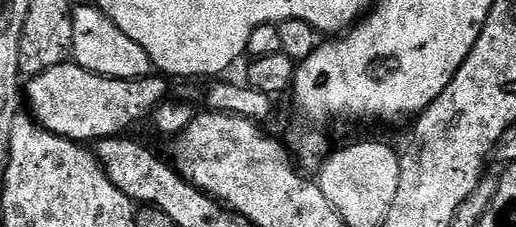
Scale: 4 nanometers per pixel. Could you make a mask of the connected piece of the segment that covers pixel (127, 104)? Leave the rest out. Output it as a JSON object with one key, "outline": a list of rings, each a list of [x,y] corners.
{"outline":[[[76,62],[50,64],[48,68],[36,71],[35,77],[25,84],[26,107],[35,114],[34,119],[49,132],[68,136],[71,140],[93,142],[105,136],[116,136],[131,130],[138,120],[154,113],[155,109],[168,99],[167,84],[162,75],[140,76],[137,80],[119,80],[116,76],[102,76]]]}

